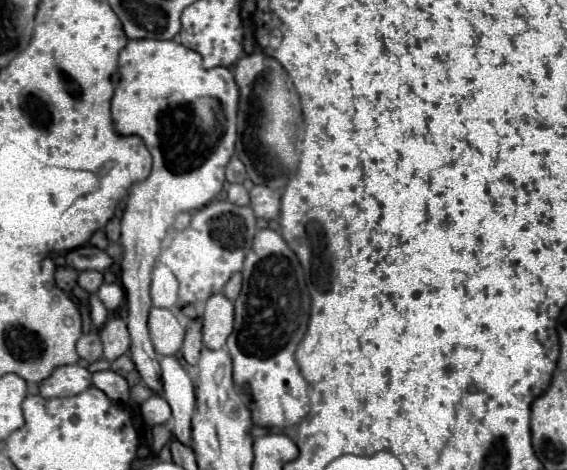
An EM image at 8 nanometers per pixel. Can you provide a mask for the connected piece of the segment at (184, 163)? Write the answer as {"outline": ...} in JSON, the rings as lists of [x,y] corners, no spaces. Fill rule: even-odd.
{"outline":[[[130,40],[128,46],[120,52],[120,82],[116,86],[112,98],[112,120],[114,128],[120,134],[136,134],[140,136],[152,158],[152,174],[148,180],[138,182],[132,186],[126,202],[126,210],[122,216],[122,286],[126,292],[126,306],[128,306],[128,332],[132,338],[130,356],[146,382],[146,386],[154,392],[160,392],[162,378],[160,378],[160,362],[148,338],[148,312],[150,312],[150,274],[154,262],[160,254],[160,242],[166,236],[166,230],[172,226],[176,214],[192,212],[206,206],[214,200],[222,186],[224,186],[224,168],[234,154],[236,142],[236,112],[238,112],[238,86],[234,82],[234,74],[230,68],[202,68],[202,58],[198,52],[182,46],[176,40]]]}

